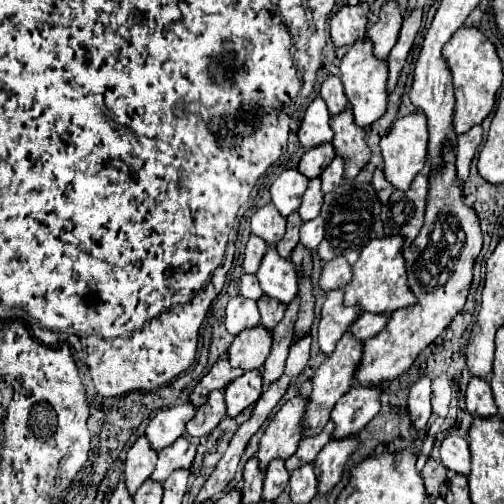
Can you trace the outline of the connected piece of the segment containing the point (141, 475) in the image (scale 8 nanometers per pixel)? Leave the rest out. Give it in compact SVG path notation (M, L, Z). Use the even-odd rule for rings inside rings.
M138 437L134 445L128 449L124 479L130 495L134 495L136 489L152 475L156 459L158 459L158 453L150 447L150 441L146 437Z

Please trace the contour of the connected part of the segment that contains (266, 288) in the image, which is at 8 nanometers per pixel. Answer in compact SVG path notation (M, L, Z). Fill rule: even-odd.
M274 245L268 247L256 277L264 295L274 297L286 305L298 295L298 269L290 259L280 257Z

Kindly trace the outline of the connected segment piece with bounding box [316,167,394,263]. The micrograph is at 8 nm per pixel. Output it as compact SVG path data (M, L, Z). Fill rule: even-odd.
M378 167L376 173L374 173L372 183L344 181L332 193L324 195L324 205L322 205L320 215L326 221L326 235L324 235L322 243L320 243L320 247L316 249L320 259L330 261L330 259L334 259L338 255L344 255L350 263L354 263L360 257L362 247L370 239L384 237L384 223L380 221L380 209L382 209L382 203L386 203L388 197L392 195L392 191L394 191L394 187L390 183L386 183L384 171L382 171L382 167ZM378 195L380 195L380 199L378 199Z

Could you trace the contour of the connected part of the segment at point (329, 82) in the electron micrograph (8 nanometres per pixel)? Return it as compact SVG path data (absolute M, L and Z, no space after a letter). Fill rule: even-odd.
M328 75L328 79L322 83L320 95L328 103L330 115L340 113L348 105L348 99L346 99L346 93L344 93L344 87L342 87L342 79L338 75Z

